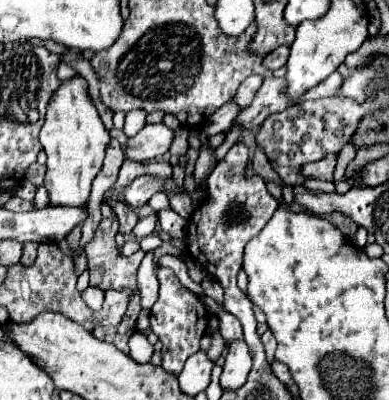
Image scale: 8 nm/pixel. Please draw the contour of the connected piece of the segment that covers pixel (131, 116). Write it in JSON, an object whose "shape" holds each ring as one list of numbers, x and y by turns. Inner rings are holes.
{"shape":[[133,110,133,112,127,112,125,116,125,126,123,126,123,132,127,136,135,136,143,126,145,126,145,116,147,112,141,112,141,110]]}

